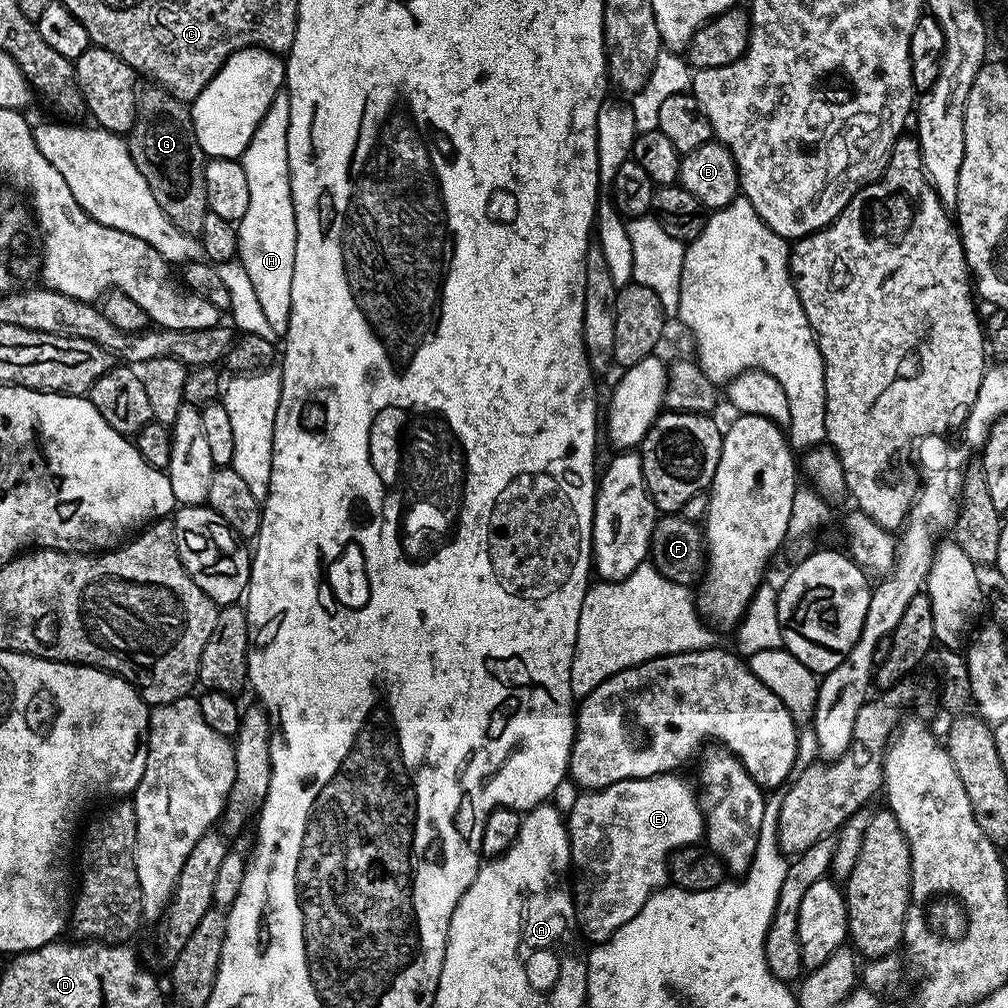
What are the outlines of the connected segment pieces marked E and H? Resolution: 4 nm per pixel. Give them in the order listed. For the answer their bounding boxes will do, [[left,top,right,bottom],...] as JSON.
[[566,774,706,942],[238,90,296,338]]

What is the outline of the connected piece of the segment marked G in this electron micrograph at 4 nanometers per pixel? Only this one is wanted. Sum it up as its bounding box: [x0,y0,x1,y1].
[126,86,208,237]

